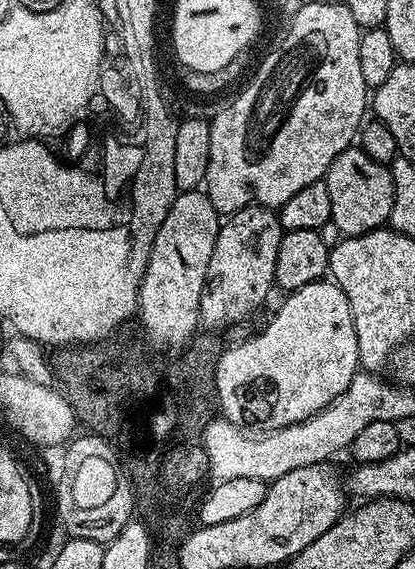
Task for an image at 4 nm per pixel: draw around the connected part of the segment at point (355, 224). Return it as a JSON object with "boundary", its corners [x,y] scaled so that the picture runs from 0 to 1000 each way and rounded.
{"boundary":[[[846,255],[829,269],[819,269],[788,297],[781,318],[790,325],[790,348],[800,351],[795,388],[807,392],[824,417],[908,406],[937,387],[947,364],[947,304],[933,288],[887,276],[887,269],[870,257]]]}

